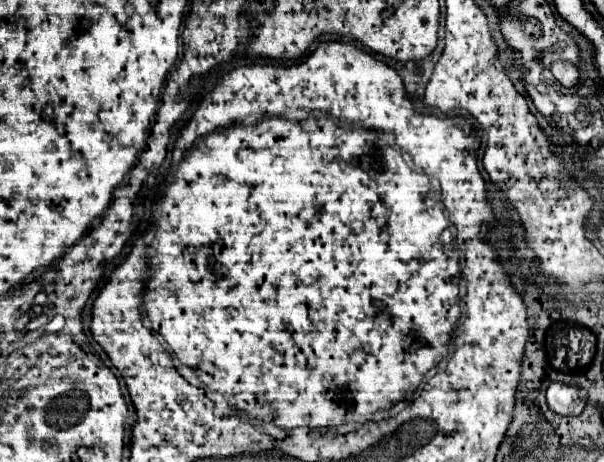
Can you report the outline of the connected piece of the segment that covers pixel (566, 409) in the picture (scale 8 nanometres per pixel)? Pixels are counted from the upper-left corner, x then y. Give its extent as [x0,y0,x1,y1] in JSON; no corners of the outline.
[546,382,586,416]

